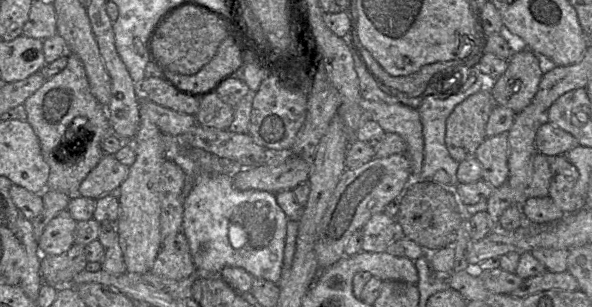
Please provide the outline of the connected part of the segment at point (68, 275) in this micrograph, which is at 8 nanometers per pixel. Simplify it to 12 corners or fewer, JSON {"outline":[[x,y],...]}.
{"outline":[[84,245],[42,256],[43,284],[68,285],[87,263]]}

